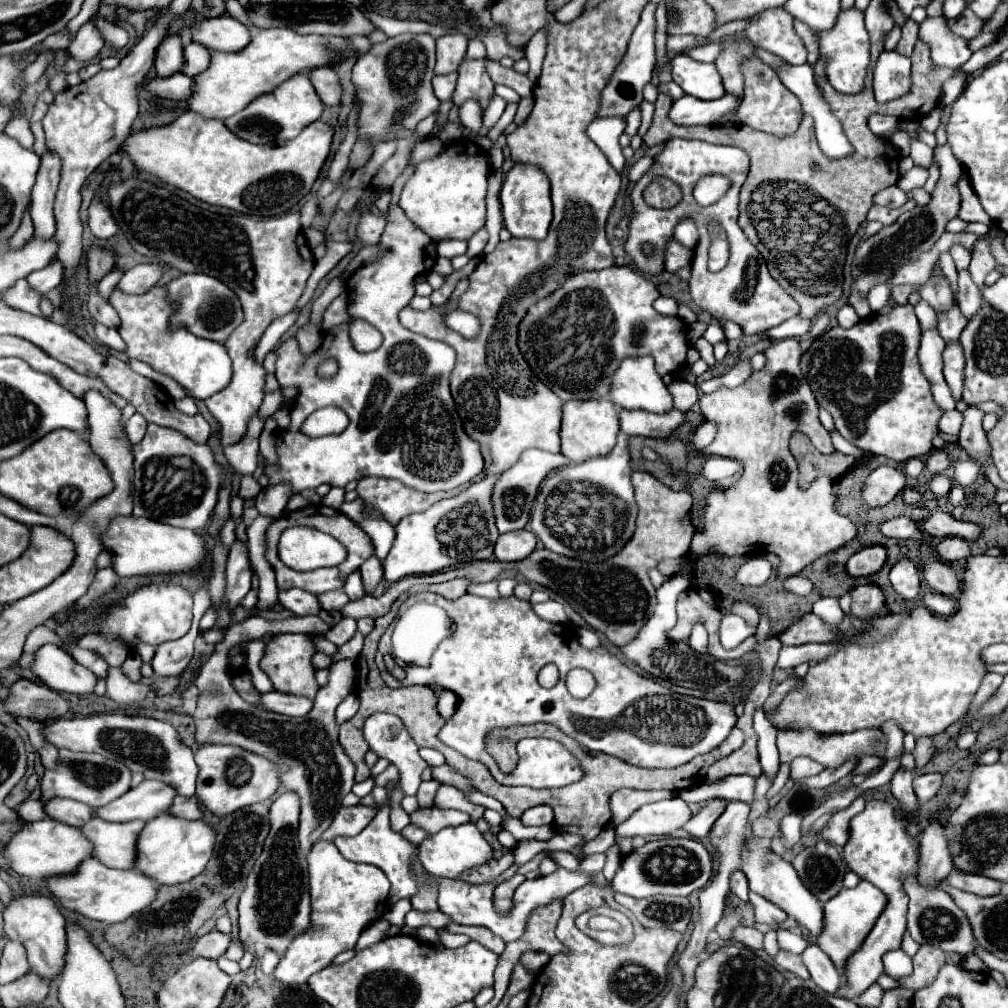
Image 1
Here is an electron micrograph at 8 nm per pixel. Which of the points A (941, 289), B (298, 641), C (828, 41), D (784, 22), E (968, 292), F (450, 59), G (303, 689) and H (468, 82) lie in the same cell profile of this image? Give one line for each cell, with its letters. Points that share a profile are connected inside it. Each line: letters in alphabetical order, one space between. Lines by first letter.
A
B G
C
D
E
F
H

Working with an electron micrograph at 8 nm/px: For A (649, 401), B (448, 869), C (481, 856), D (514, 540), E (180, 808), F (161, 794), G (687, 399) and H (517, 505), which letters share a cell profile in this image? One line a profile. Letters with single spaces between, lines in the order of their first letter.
A
B C
D
E
F
G
H

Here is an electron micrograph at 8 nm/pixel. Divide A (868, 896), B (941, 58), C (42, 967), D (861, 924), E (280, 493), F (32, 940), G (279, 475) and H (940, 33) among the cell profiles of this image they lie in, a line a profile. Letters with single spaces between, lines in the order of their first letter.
A D
B H
C F
E
G

